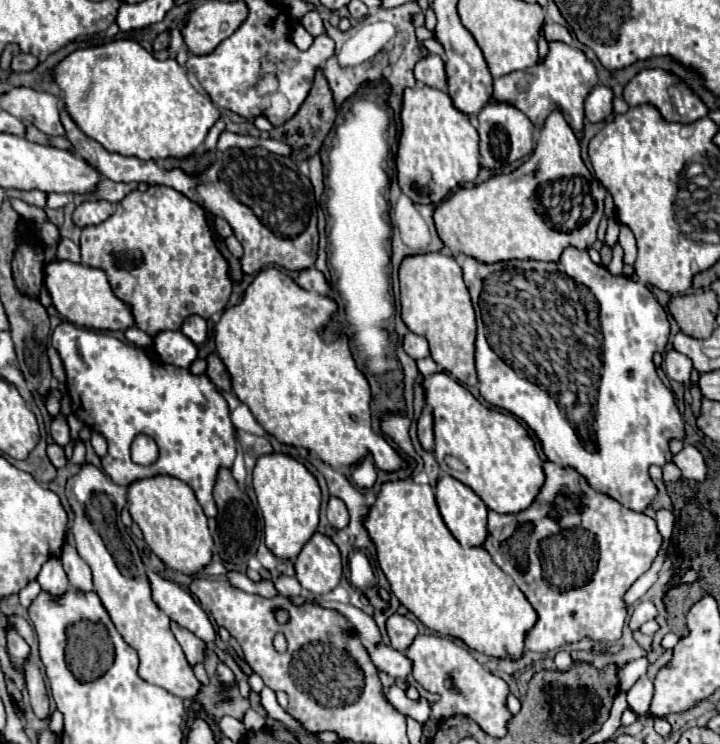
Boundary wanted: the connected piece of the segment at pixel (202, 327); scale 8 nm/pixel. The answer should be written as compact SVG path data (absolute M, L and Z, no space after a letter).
M197 315L187 317L187 319L185 319L185 325L181 327L181 331L183 331L195 345L199 345L199 343L203 343L205 337L207 337L207 321L205 321L203 317L197 317Z

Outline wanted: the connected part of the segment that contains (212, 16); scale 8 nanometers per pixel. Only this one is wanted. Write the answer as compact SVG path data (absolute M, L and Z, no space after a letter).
M205 1L195 7L183 27L183 39L191 55L211 53L223 39L233 35L247 19L243 1Z

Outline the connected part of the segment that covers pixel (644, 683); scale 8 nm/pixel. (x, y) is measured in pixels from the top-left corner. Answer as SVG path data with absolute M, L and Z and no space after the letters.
M641 677L629 691L627 691L627 703L637 715L647 715L649 705L653 699L653 683L649 677Z

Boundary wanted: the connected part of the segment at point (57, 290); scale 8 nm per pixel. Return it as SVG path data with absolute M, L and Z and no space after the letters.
M55 259L43 265L43 275L53 307L71 323L95 331L125 331L133 327L129 307L113 295L107 275L101 269L93 269L83 263Z

